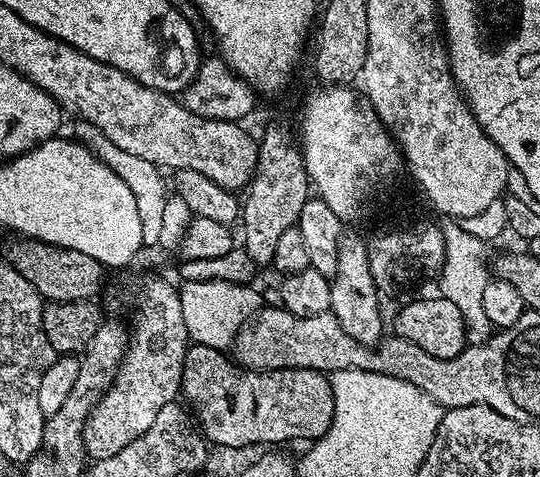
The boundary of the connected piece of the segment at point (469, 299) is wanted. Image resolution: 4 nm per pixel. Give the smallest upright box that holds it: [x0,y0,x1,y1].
[439,218,495,343]

